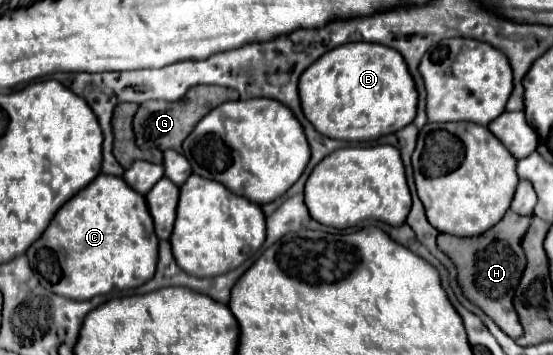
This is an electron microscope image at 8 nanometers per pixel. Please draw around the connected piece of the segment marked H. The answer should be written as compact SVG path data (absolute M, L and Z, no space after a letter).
M508 211L498 225L488 229L486 233L478 237L454 237L448 233L438 235L438 247L456 263L458 267L458 283L464 291L464 295L478 305L498 327L510 335L512 339L518 339L522 335L522 325L518 321L518 315L512 305L514 291L522 279L522 271L526 269L526 255L522 251L522 237L526 235L530 227L532 215L518 215L514 211Z

